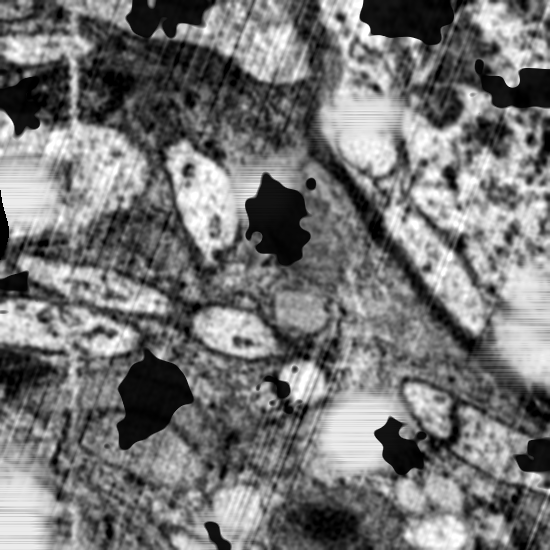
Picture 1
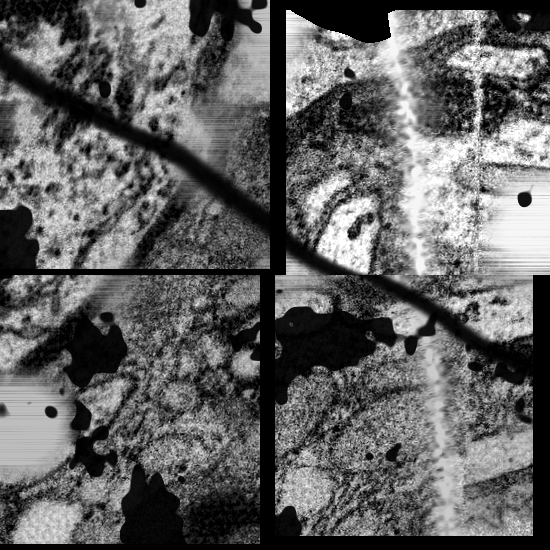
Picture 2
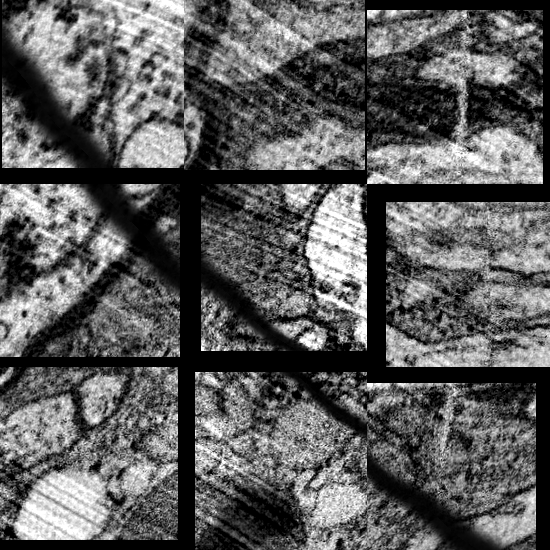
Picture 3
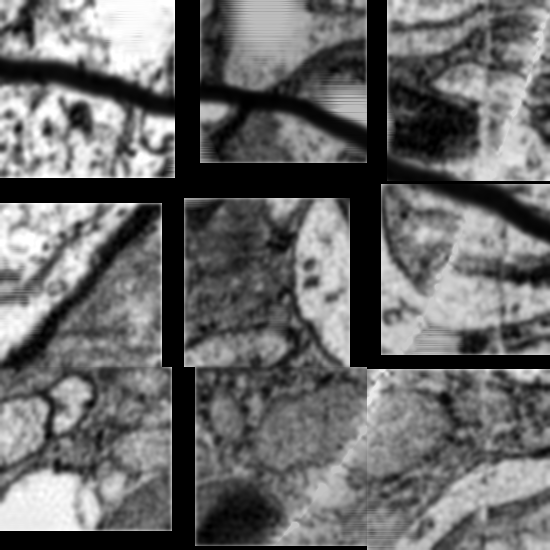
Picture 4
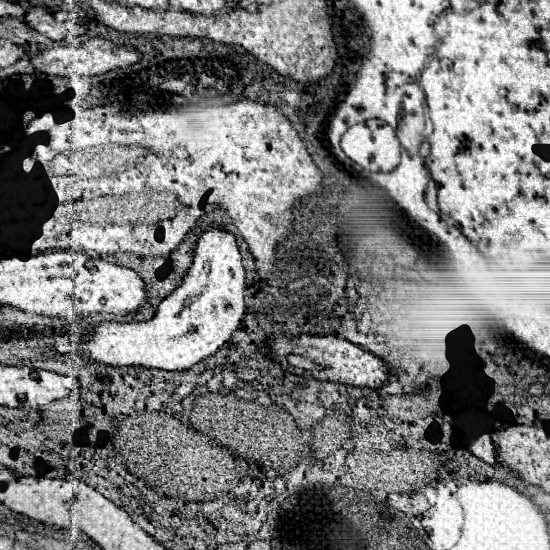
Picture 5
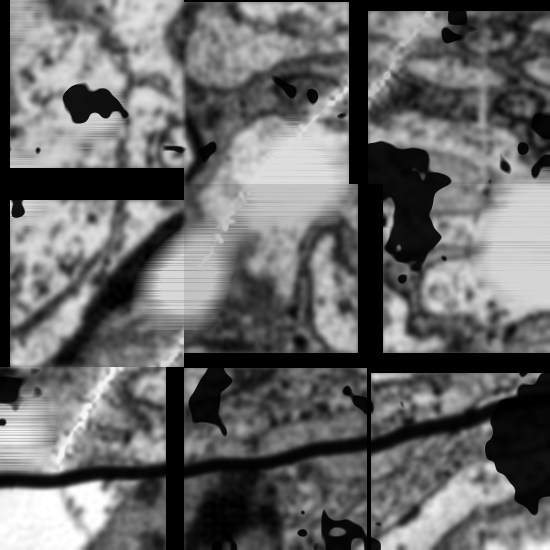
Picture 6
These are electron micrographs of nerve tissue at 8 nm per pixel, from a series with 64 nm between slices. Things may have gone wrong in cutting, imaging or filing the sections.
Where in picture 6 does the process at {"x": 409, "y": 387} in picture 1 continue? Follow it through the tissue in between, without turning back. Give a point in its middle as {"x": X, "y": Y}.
{"x": 40, "y": 467}

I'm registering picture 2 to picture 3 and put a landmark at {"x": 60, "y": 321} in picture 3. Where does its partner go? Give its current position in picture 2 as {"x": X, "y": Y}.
{"x": 40, "y": 342}

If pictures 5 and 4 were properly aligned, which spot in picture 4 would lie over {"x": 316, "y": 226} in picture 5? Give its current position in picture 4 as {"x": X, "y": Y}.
{"x": 221, "y": 219}

